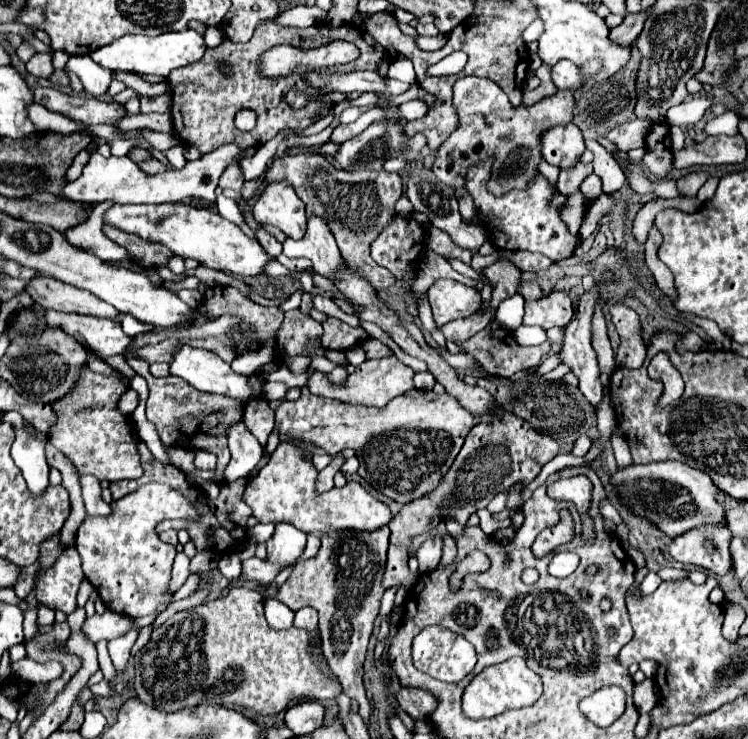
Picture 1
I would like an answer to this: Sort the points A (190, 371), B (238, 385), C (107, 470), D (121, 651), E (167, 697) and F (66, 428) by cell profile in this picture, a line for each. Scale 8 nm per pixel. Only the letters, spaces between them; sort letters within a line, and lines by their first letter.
A B
C F
D
E

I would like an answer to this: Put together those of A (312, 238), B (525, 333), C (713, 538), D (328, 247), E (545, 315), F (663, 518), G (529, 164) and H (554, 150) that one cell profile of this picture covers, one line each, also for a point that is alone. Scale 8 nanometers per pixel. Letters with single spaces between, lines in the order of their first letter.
A D
B
C
E
F
G
H

